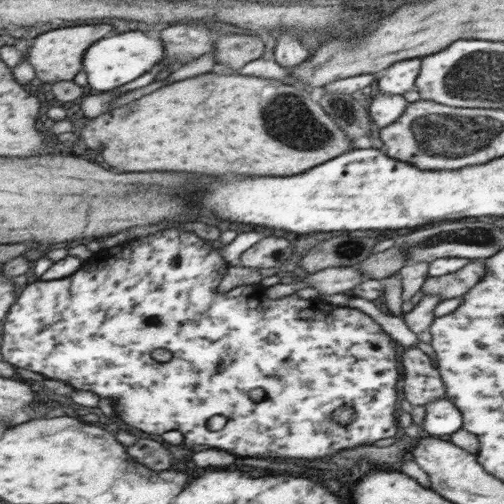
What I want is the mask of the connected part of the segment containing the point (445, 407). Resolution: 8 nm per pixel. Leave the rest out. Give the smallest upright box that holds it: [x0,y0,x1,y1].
[422,399,463,436]

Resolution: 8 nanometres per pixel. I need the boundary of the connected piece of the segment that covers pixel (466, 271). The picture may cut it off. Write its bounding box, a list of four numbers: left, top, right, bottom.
[419,261,486,298]

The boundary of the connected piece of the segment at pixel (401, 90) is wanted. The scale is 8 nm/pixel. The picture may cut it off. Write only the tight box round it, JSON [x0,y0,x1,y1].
[378,59,421,95]

